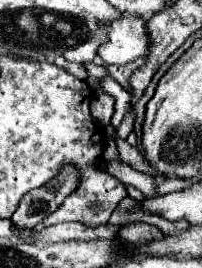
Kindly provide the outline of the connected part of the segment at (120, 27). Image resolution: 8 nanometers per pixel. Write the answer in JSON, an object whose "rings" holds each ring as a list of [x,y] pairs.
{"rings":[[[123,16],[113,24],[105,24],[109,42],[99,48],[99,56],[105,64],[127,64],[135,58],[143,58],[149,50],[149,38],[143,18]]]}

